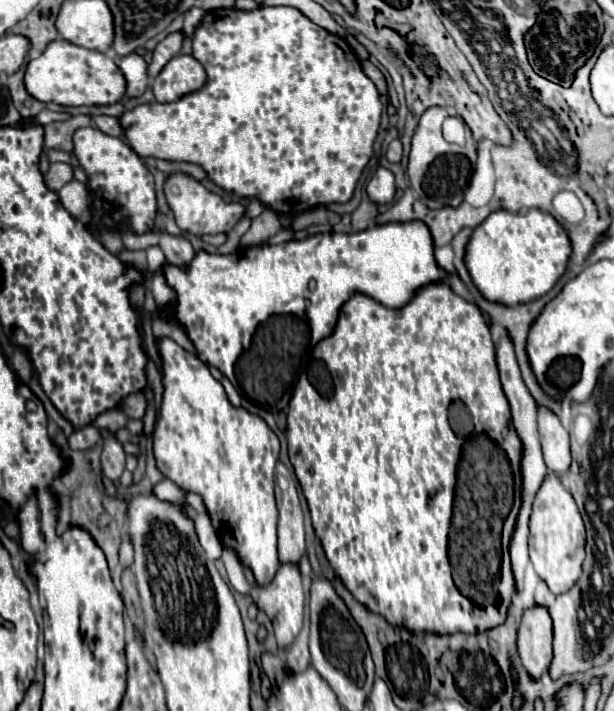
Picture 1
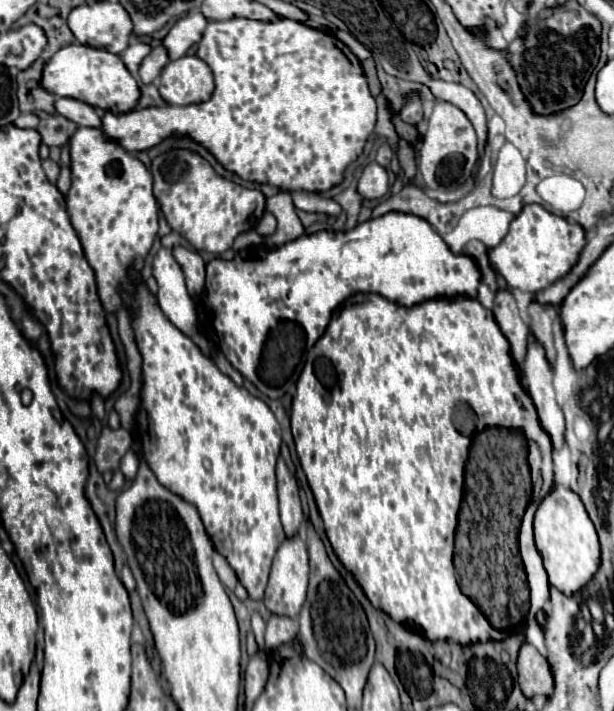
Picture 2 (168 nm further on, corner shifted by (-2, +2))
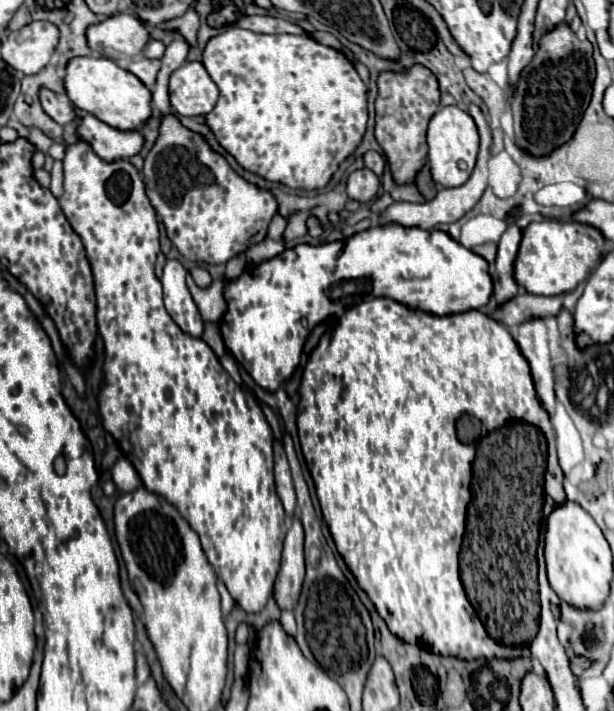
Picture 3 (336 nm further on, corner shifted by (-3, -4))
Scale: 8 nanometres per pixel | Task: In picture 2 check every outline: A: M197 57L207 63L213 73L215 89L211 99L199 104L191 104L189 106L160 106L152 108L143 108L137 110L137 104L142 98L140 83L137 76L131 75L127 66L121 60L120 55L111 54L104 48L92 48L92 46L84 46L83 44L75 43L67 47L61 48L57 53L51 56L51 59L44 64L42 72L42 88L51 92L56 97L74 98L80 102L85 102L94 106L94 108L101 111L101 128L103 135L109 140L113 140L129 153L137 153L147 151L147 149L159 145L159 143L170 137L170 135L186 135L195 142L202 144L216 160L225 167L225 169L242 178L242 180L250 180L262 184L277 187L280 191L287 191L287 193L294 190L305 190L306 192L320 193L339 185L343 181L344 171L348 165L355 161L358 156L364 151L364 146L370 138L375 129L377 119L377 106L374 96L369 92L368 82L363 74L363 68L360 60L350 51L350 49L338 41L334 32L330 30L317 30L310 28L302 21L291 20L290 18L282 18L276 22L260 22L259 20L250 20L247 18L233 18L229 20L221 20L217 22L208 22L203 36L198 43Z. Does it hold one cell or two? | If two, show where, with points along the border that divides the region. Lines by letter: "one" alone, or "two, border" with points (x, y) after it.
A: two, border (135, 109), (125, 113), (113, 113), (105, 110), (101, 112)

